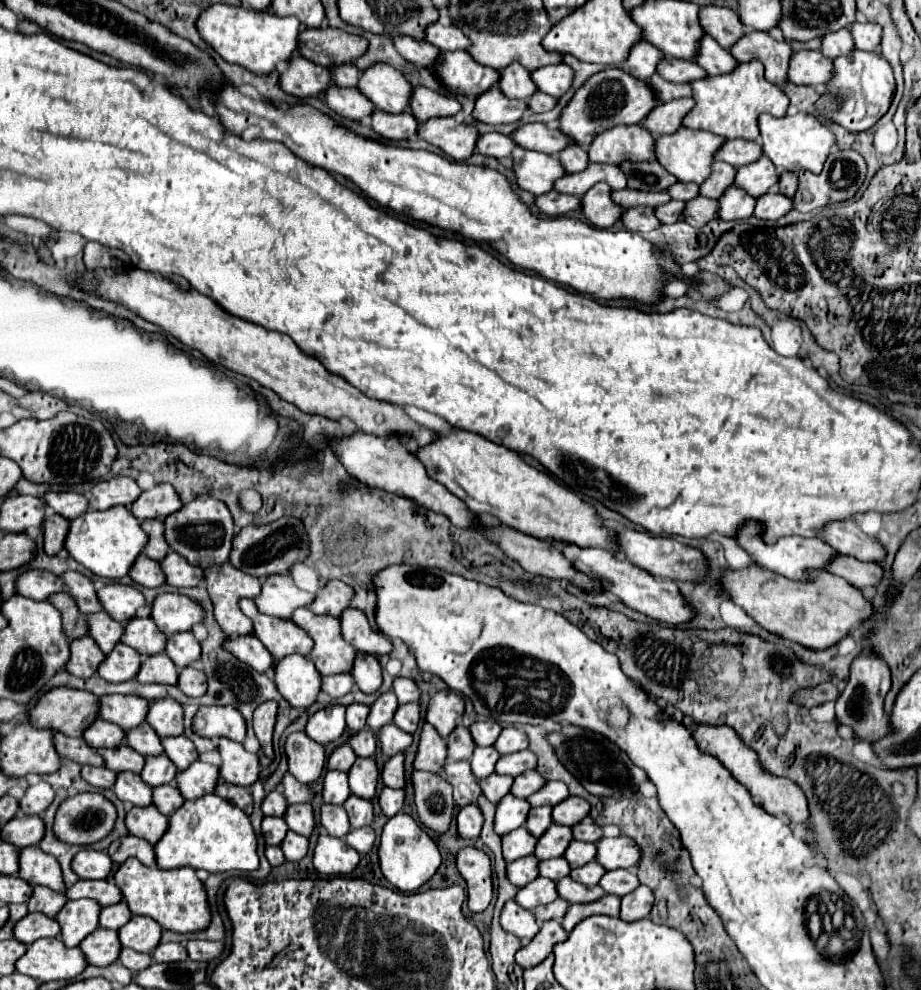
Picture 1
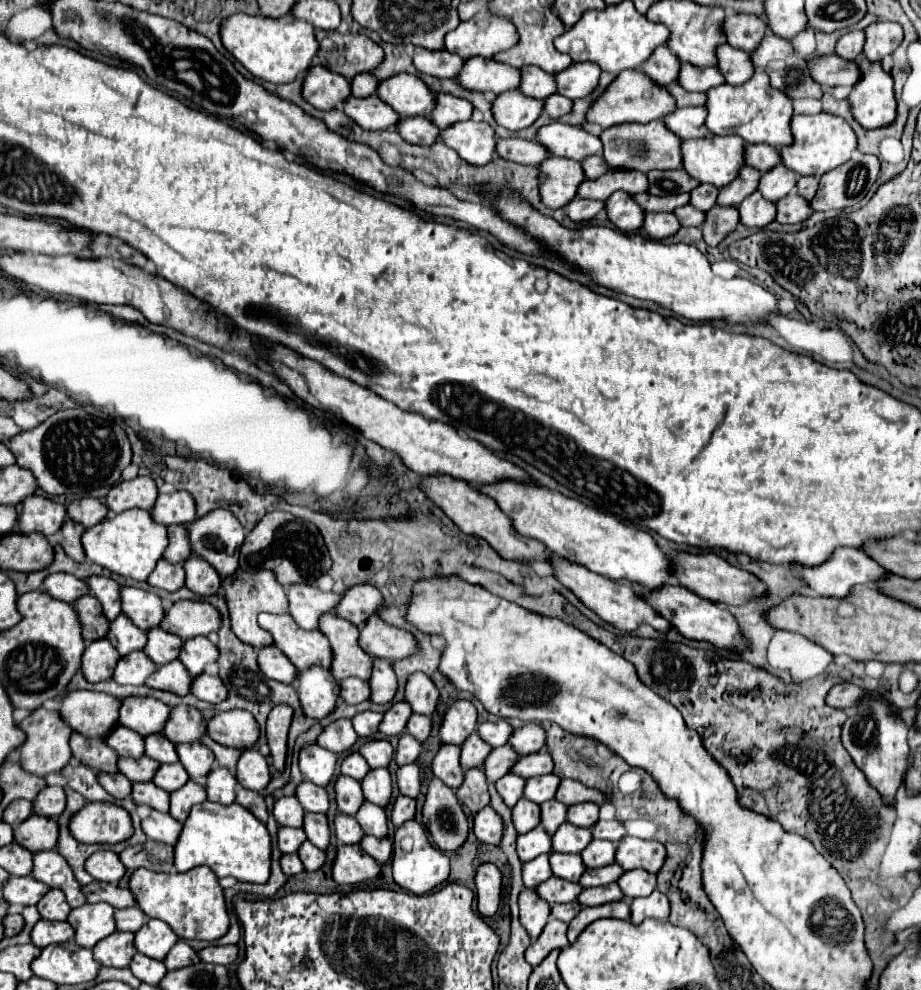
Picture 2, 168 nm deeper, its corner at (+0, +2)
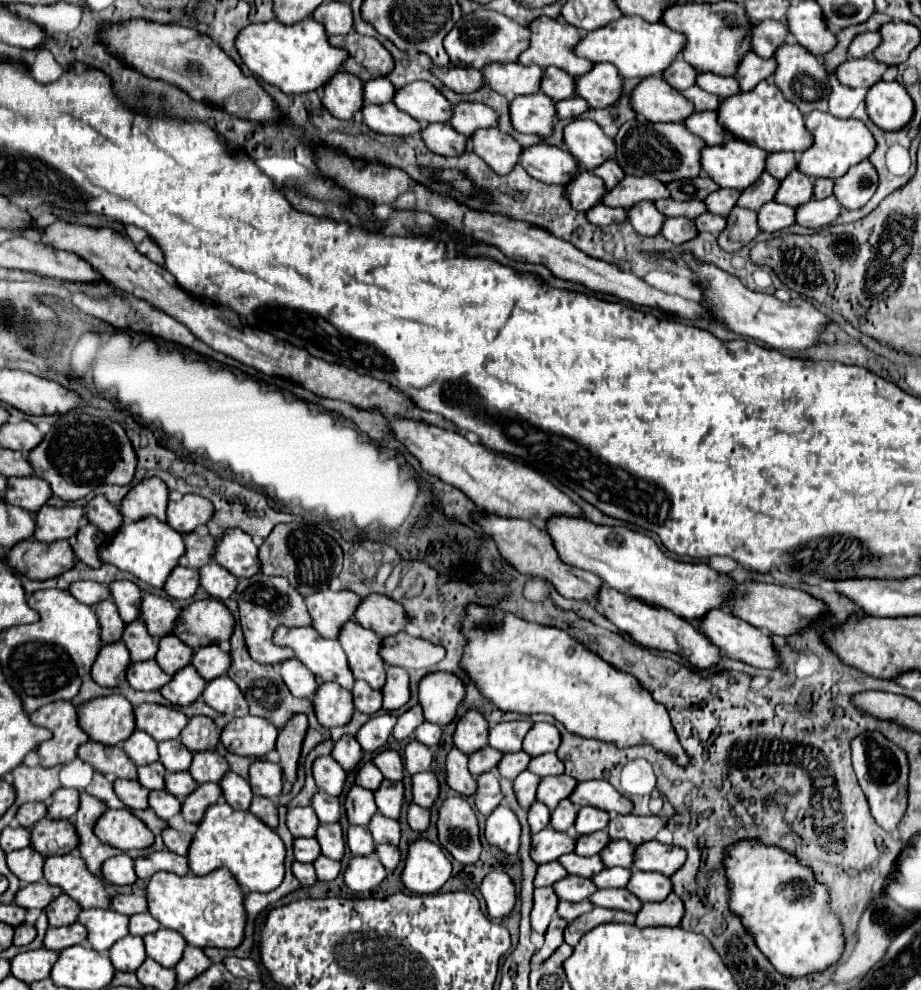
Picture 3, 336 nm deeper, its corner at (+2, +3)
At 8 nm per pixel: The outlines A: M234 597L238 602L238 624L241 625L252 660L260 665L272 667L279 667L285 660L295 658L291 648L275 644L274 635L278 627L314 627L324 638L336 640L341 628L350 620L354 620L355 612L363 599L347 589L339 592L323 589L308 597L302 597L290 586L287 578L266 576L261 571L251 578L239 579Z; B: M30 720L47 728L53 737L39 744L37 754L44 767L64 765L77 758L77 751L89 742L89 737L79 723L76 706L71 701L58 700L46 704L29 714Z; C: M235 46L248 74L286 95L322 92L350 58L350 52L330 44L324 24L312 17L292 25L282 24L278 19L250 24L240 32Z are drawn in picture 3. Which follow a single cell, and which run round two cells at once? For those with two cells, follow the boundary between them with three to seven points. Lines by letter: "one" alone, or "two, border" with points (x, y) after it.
A: two, border (305, 597), (304, 603), (313, 626)
B: one
C: one

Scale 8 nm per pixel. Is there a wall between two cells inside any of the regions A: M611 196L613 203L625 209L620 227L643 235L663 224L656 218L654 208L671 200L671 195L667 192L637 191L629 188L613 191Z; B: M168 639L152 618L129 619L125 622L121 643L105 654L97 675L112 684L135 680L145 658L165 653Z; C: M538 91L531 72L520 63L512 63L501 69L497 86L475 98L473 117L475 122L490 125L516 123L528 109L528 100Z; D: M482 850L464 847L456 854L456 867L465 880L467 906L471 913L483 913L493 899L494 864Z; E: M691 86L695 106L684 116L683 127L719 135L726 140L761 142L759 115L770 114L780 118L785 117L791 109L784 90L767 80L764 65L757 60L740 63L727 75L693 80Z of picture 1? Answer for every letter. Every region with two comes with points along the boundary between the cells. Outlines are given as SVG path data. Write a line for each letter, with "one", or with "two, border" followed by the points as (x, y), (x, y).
A: two, border (653, 208), (651, 206), (638, 205), (625, 210)
B: two, border (121, 642), (131, 646), (143, 659)
C: two, border (499, 85), (499, 88), (510, 98), (525, 98), (527, 100)
D: one
E: one

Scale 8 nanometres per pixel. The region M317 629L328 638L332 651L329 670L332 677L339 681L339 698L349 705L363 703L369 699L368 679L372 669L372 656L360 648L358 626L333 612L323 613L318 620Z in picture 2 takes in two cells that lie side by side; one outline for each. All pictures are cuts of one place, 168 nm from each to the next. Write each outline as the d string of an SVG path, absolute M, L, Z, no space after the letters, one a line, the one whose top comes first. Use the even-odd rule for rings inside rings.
M333 612L323 613L317 629L328 638L332 651L329 670L336 681L359 677L367 681L372 669L372 656L360 648L358 626Z
M348 677L339 682L339 698L349 705L363 703L369 699L369 685L359 677Z

